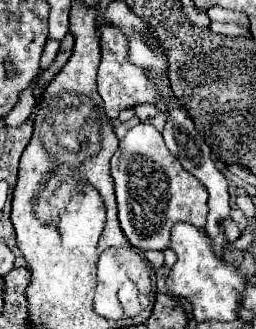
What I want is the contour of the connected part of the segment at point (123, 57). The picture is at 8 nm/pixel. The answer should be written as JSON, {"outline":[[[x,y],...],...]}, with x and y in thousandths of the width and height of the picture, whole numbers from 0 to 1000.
{"outline":[[[402,76],[387,88],[387,131],[395,131],[395,198],[379,216],[379,271],[387,289],[402,295],[418,356],[457,362],[473,331],[520,325],[535,313],[613,313],[637,301],[613,283],[613,271],[590,258],[590,246],[566,234],[574,222],[559,210],[520,204],[496,185],[496,112],[465,88],[434,76]]]}

